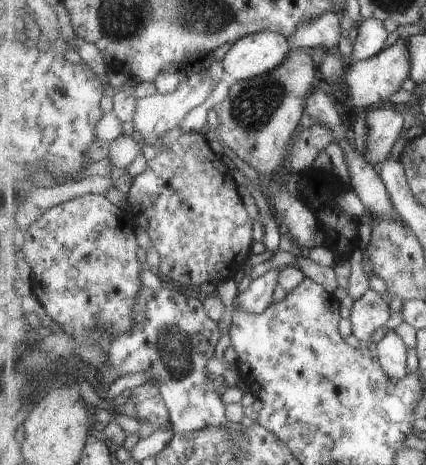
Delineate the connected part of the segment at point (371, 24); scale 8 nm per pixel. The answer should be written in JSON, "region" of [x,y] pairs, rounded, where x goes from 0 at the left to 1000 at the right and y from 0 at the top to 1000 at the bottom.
{"region":[[[850,37],[843,71],[843,80],[833,90],[836,103],[826,123],[829,133],[871,127],[904,110],[915,71],[894,41]]]}

